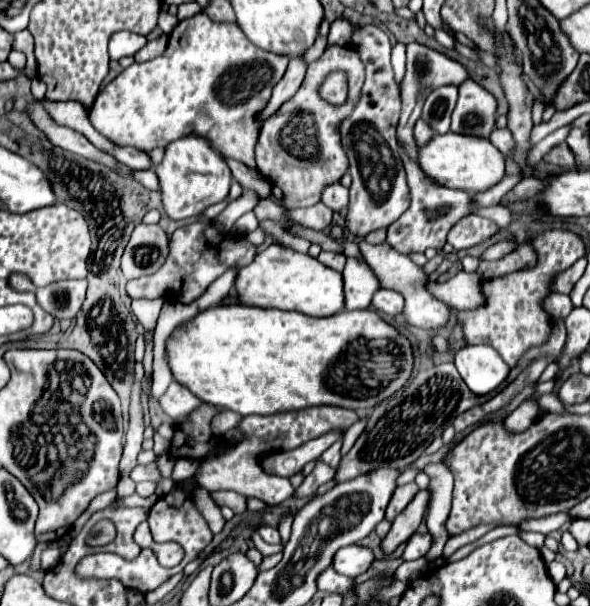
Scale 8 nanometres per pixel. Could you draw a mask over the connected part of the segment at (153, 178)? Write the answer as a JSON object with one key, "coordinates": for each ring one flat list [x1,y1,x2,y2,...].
{"coordinates":[[137,170,137,172,129,172,131,178,135,178,139,184,143,184,147,190,153,190,153,192,159,192,159,178,153,170]]}

